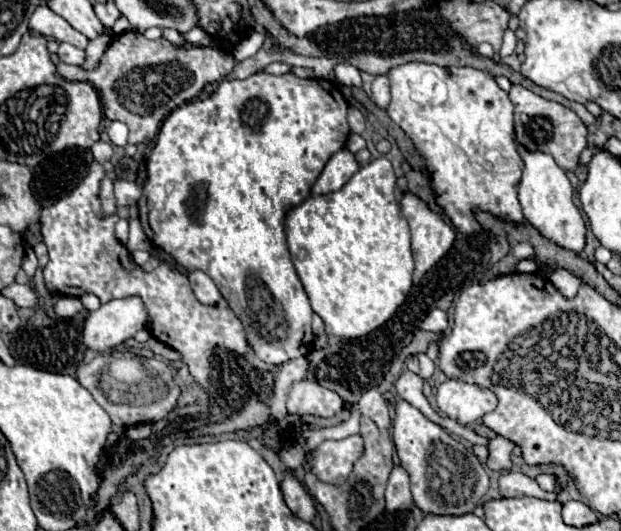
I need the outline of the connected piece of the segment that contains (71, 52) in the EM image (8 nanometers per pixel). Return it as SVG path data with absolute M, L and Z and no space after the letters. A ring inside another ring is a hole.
M60 44L58 56L62 62L74 64L74 66L82 66L86 62L86 52L82 48L74 48L72 44Z

